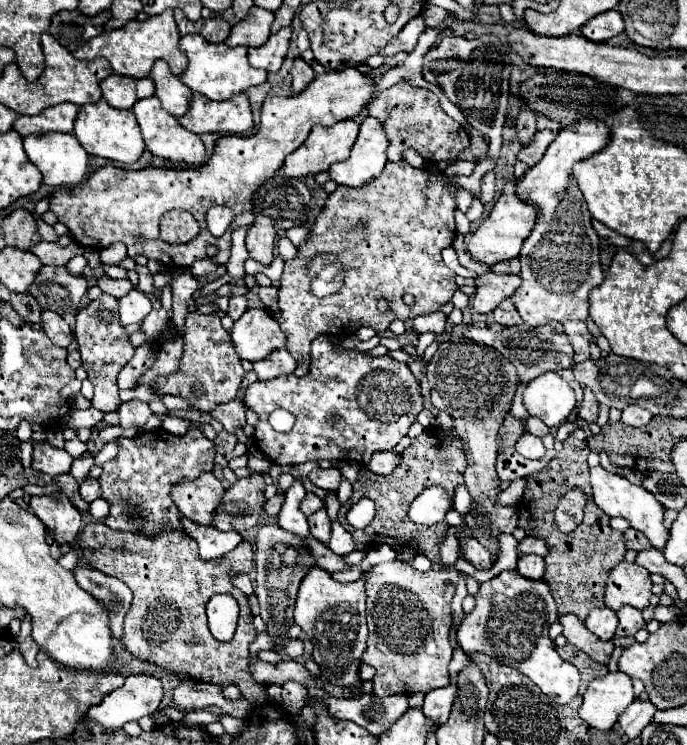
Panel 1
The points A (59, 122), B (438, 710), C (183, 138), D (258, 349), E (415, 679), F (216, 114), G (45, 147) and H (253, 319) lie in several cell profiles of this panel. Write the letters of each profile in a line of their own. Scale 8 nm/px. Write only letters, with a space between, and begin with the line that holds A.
A
B
C
D H
E
F
G

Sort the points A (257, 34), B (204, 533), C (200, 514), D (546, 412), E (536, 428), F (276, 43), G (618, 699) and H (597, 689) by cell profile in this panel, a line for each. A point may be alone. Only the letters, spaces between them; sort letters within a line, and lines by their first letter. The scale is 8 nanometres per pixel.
A
B
C
D
E
F
G H

